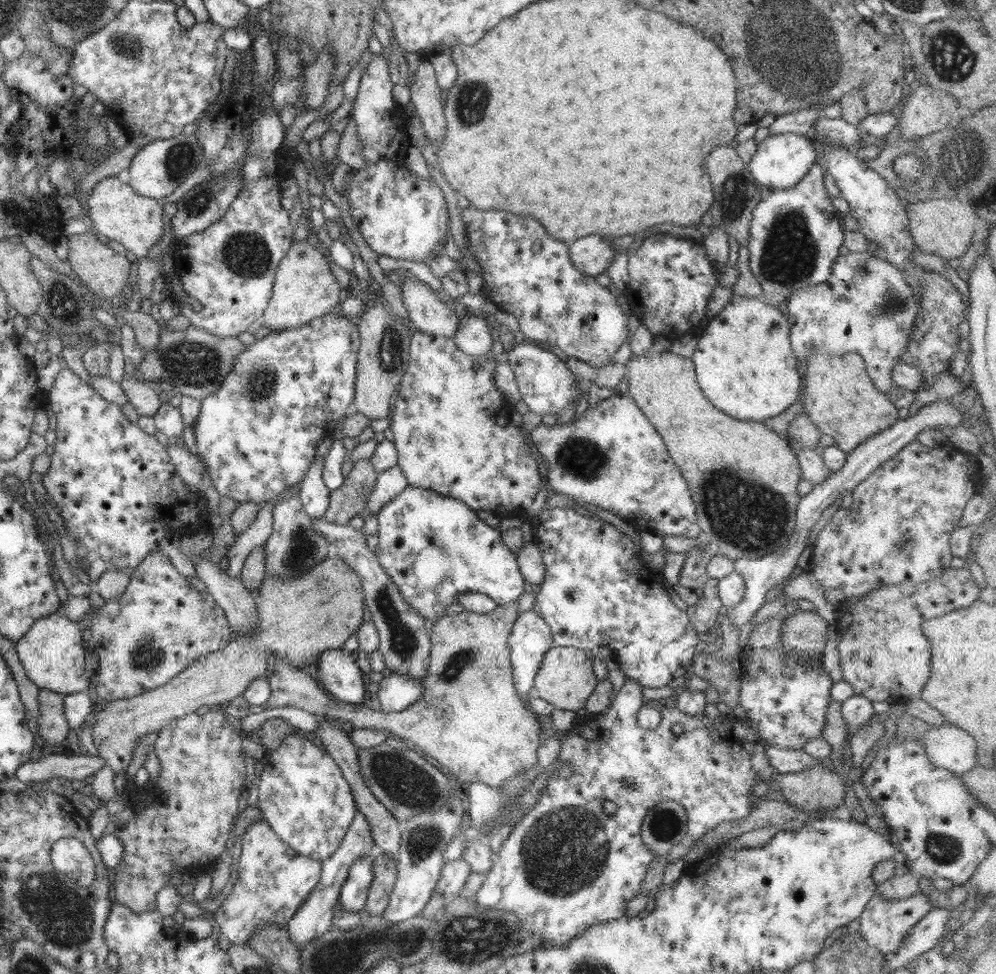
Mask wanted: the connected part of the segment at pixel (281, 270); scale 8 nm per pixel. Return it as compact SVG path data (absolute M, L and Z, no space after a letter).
M294 241L275 272L272 294L263 312L263 324L278 330L302 327L312 319L337 311L340 307L340 292L342 287L330 271L322 252L315 249L310 241Z

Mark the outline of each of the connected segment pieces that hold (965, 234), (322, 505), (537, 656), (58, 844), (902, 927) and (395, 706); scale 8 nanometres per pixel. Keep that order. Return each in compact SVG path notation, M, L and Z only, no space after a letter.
M934 198L924 201L906 201L909 218L908 232L914 244L923 253L940 256L949 261L962 258L968 252L980 218L970 204L956 198Z
M330 436L325 437L318 447L316 447L316 457L314 463L310 466L308 473L301 481L299 498L304 510L304 513L312 518L320 518L328 511L329 496L332 492L324 483L322 477L326 456L331 450L333 440Z
M534 611L519 613L508 637L512 676L517 693L529 698L547 650L554 647L552 631Z
M72 836L57 840L52 847L51 861L53 867L66 877L70 877L78 886L85 887L98 880L98 868L88 849Z
M921 890L912 896L901 898L900 900L890 900L880 896L879 893L873 895L870 902L864 908L860 922L860 935L869 946L876 948L882 955L894 954L902 948L904 938L910 934L910 930L930 912L934 910L928 897L921 893Z
M394 673L380 681L378 700L380 712L403 712L411 704L419 701L422 696L423 686L421 681L410 675Z

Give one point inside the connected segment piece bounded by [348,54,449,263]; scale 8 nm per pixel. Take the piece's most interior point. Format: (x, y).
(402, 215)

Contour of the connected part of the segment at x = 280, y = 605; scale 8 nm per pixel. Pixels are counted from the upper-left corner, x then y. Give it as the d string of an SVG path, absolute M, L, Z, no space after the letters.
M336 556L326 558L316 567L302 568L306 573L296 575L292 579L278 579L274 576L266 576L259 589L256 590L257 605L257 628L247 629L247 632L232 634L226 648L199 658L192 666L179 672L166 684L143 692L138 696L115 701L106 701L104 705L94 712L92 722L92 740L100 758L104 758L115 773L123 773L132 760L132 754L138 746L139 738L151 732L158 733L170 721L193 714L204 704L209 707L212 704L231 702L236 697L242 697L247 684L258 677L267 675L267 658L270 655L280 655L296 668L303 668L305 664L314 664L326 649L333 649L344 646L351 634L357 632L363 622L365 602L363 599L363 588L354 573L354 570L345 564L345 559Z

